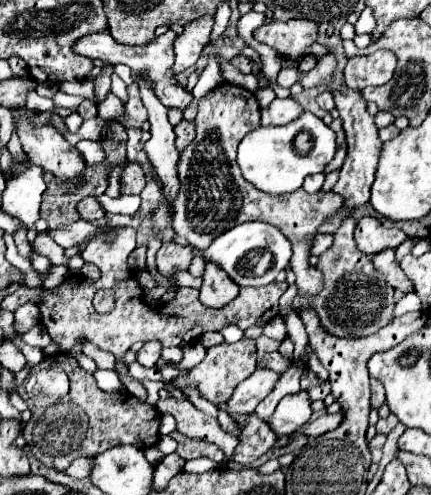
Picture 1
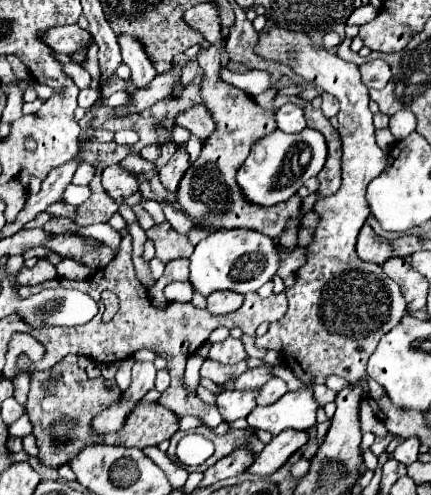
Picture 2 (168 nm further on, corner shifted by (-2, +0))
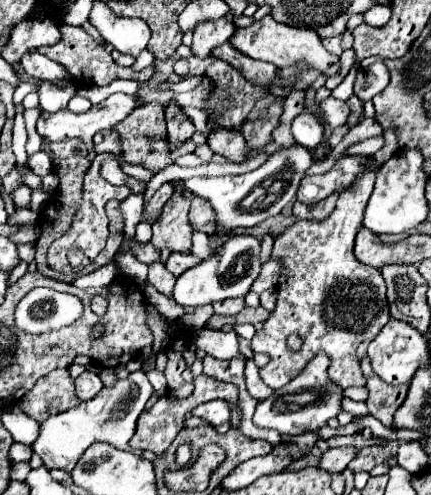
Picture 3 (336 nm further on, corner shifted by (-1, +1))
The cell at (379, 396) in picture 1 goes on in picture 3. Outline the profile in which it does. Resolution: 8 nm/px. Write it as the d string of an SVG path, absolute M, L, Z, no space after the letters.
M363 358L361 370L367 378L367 388L369 388L369 398L367 398L367 408L369 414L375 416L383 426L391 428L393 426L393 414L399 410L401 402L405 402L405 390L407 386L389 386L383 382L369 364L369 358Z

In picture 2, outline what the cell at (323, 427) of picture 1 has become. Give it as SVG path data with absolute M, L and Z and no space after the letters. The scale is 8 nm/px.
M282 431L276 435L262 453L254 459L254 463L248 467L248 473L268 477L274 471L278 471L294 453L308 441L306 431Z

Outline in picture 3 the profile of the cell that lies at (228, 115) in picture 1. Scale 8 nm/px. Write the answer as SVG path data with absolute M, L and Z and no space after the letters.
M225 18L213 20L213 22L199 22L193 32L193 56L207 58L207 54L213 52L213 48L227 42L235 32L235 24L227 22Z

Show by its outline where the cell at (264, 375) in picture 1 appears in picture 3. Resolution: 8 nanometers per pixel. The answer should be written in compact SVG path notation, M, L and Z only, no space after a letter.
M209 400L193 410L195 416L205 418L211 426L219 426L223 422L231 422L231 406L221 400Z

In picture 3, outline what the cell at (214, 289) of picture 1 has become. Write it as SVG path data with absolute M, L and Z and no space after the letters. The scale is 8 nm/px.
M227 298L221 302L213 302L213 308L215 308L215 314L223 314L223 316L239 314L245 308L245 298Z

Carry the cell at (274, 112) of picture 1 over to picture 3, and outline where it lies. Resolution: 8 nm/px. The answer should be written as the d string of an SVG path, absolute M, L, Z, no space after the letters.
M303 112L303 114L299 114L299 116L293 118L293 122L291 122L291 134L293 134L293 138L295 138L297 144L301 142L301 146L309 146L309 148L315 148L323 140L323 128L307 112Z

